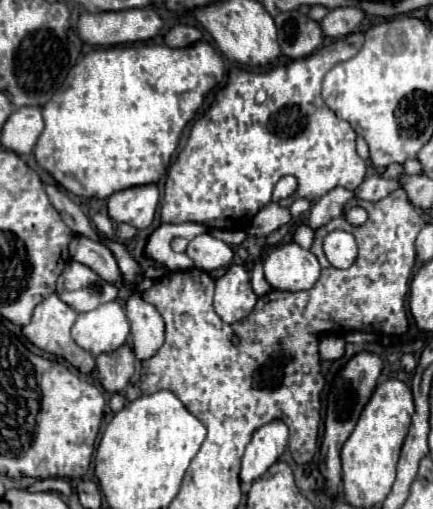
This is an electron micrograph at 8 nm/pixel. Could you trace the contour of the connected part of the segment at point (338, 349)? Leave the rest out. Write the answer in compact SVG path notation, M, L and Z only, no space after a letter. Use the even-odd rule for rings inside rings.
M325 335L319 343L319 353L321 359L325 361L337 361L345 355L345 339L337 335Z

